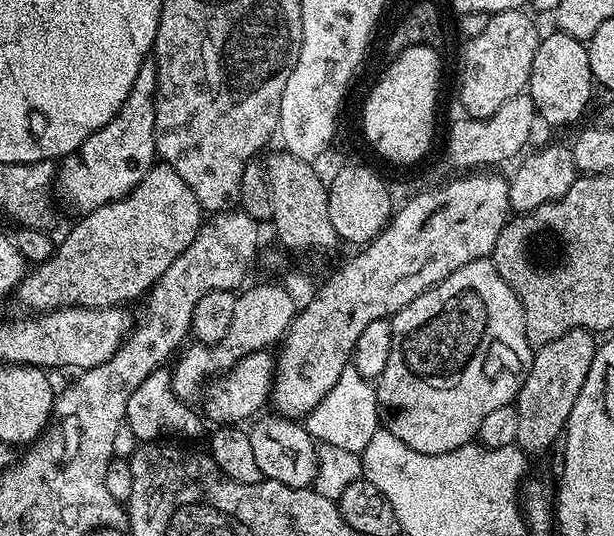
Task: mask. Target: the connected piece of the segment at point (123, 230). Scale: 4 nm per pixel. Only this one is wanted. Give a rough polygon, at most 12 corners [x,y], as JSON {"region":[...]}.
{"region":[[156,163],[78,219],[17,298],[36,314],[130,306],[205,211]]}

